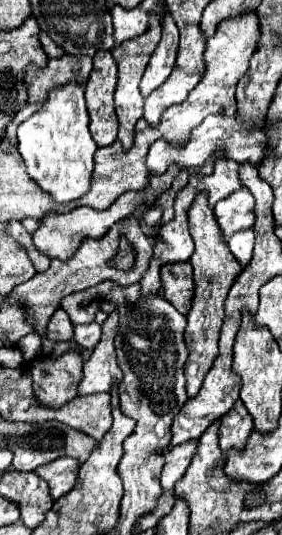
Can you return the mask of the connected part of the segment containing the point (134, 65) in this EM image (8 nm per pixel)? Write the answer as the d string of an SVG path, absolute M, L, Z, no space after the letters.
M151 17L151 27L147 33L135 37L131 41L125 41L111 51L113 59L117 61L117 69L119 69L119 81L117 81L117 89L115 89L115 109L117 109L117 119L119 119L119 137L117 139L123 143L123 151L131 149L133 135L135 135L135 123L143 117L143 97L139 91L139 83L141 83L147 61L151 59L151 53L155 51L159 39L161 39L159 19Z

